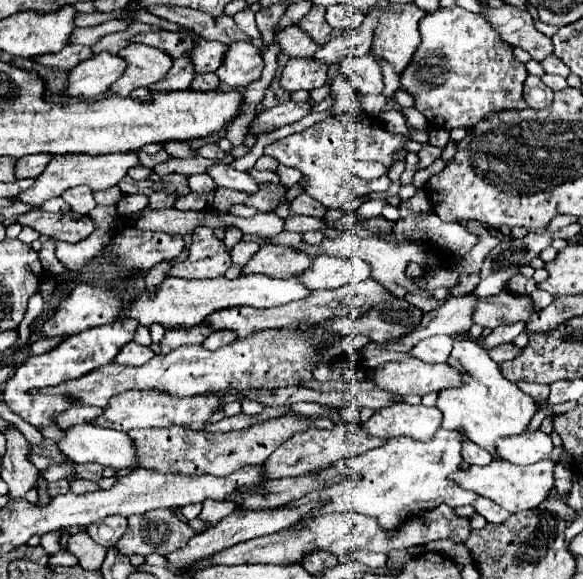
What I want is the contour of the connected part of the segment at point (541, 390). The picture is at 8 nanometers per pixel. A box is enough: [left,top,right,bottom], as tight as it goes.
[517,382,549,400]

